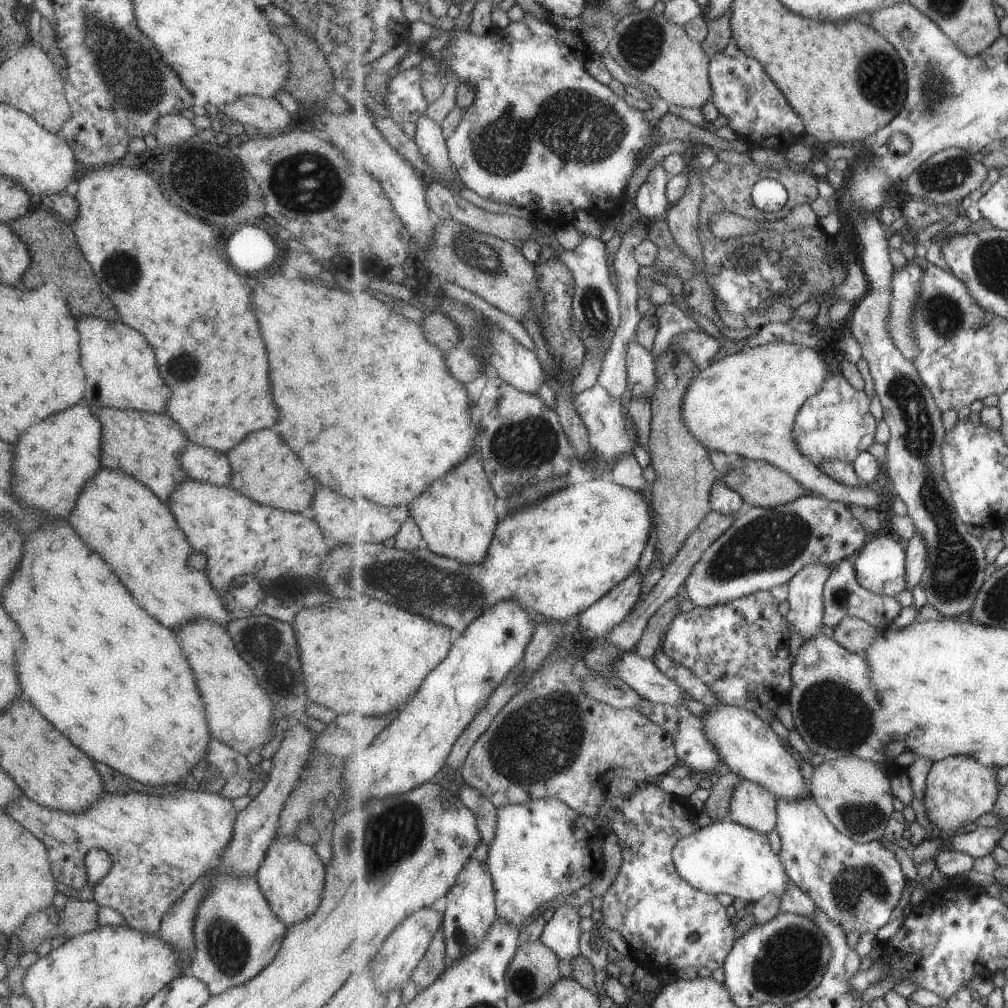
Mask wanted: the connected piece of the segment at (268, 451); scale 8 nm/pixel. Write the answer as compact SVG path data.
M252 432L240 444L236 444L234 450L225 453L232 468L230 486L240 494L256 500L258 504L270 504L290 512L302 512L304 508L310 508L312 496L316 492L316 480L306 472L298 456L286 446L286 442L282 442L276 432Z

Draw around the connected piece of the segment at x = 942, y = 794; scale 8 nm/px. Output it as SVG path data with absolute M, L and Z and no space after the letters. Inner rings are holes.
M956 754L939 761L934 766L928 780L926 806L928 816L940 830L960 830L961 826L976 823L984 814L990 813L998 804L1000 784L998 783L999 768L986 766L974 756Z

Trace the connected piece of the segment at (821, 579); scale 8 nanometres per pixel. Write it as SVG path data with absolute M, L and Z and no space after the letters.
M814 564L803 569L801 573L794 576L790 584L790 594L788 602L790 603L790 611L787 615L790 622L790 630L792 635L800 635L805 641L814 640L816 636L822 633L823 625L826 625L826 602L825 589L826 582L830 581L830 576L834 572L834 565Z

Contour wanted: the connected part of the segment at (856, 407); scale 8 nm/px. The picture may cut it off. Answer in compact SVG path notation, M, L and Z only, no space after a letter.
M836 365L822 392L816 394L816 397L812 396L798 414L794 430L798 448L808 454L818 467L822 462L826 462L826 458L856 463L876 442L879 421L872 414L872 399L866 390L858 390L856 386L853 389L852 382Z

